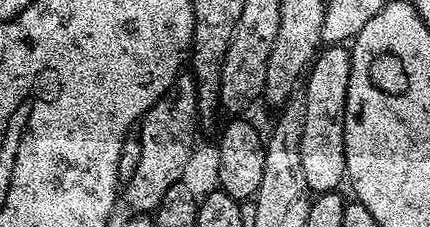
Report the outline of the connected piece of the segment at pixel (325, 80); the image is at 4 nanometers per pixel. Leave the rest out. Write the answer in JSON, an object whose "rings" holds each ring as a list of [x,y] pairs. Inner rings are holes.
{"rings":[[[327,45],[316,55],[305,76],[307,108],[305,127],[301,133],[301,169],[305,169],[305,181],[313,193],[336,190],[347,173],[343,130],[350,68],[351,52],[346,46]]]}

